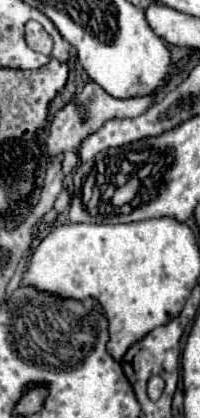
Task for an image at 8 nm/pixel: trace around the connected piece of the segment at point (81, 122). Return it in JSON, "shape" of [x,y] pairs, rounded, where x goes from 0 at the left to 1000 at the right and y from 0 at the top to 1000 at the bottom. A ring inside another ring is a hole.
{"shape":[[[440,191],[420,201],[420,211],[400,220],[380,220],[380,230],[320,254],[300,268],[270,273],[260,292],[250,292],[250,321],[230,330],[230,359],[240,359],[240,392],[280,378],[310,383],[310,411],[320,421],[350,416],[370,407],[370,397],[390,392],[390,359],[420,330],[440,330],[450,321],[470,321],[520,292],[570,287],[570,282],[680,282],[700,273],[720,273],[760,249],[770,249],[780,220],[740,225],[740,230],[690,230],[690,234],[640,234],[640,239],[600,239],[550,230],[530,215],[510,215],[480,196]]]}

